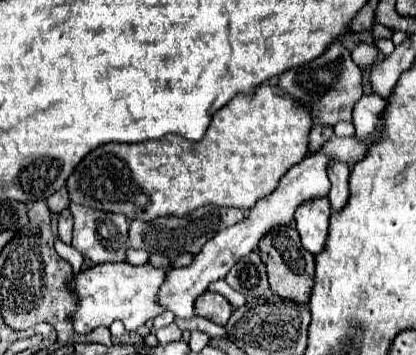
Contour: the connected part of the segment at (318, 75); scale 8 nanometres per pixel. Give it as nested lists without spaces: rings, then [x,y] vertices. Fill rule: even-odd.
[[[340,41],[330,45],[330,49],[322,57],[302,65],[302,67],[282,73],[278,85],[284,91],[288,91],[292,97],[296,97],[312,107],[314,125],[322,125],[322,123],[336,125],[338,121],[352,121],[352,109],[354,109],[356,101],[364,95],[360,69],[352,61],[350,51]]]

